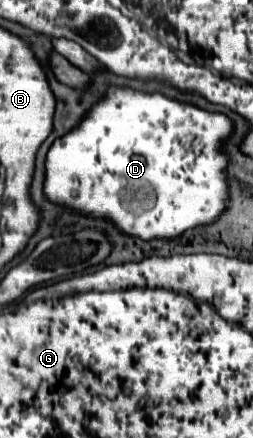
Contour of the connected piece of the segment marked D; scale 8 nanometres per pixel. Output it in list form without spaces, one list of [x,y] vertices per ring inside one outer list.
[[[110,88],[106,98],[84,116],[78,128],[54,140],[46,158],[44,194],[52,202],[110,218],[120,226],[120,230],[140,236],[142,240],[172,238],[194,226],[214,222],[226,208],[228,160],[222,152],[222,142],[230,132],[232,120],[224,114],[204,112],[162,94]]]

